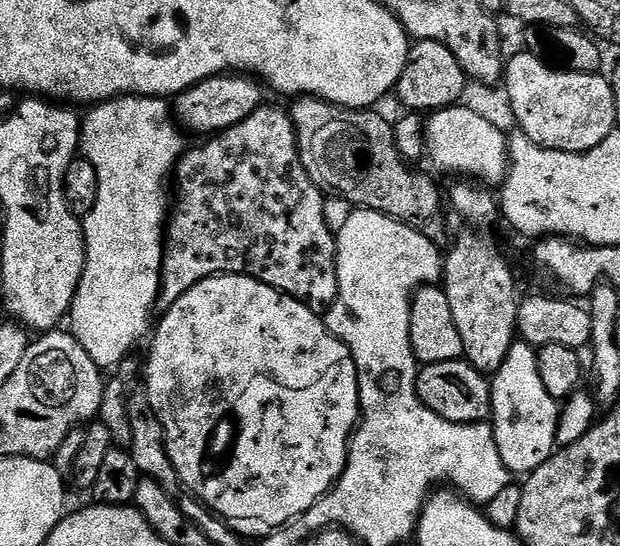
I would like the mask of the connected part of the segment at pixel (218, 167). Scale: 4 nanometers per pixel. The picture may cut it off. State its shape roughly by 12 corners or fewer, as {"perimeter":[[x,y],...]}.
{"perimeter":[[286,107],[188,147],[173,173],[168,312],[248,276],[326,314],[325,193]]}

